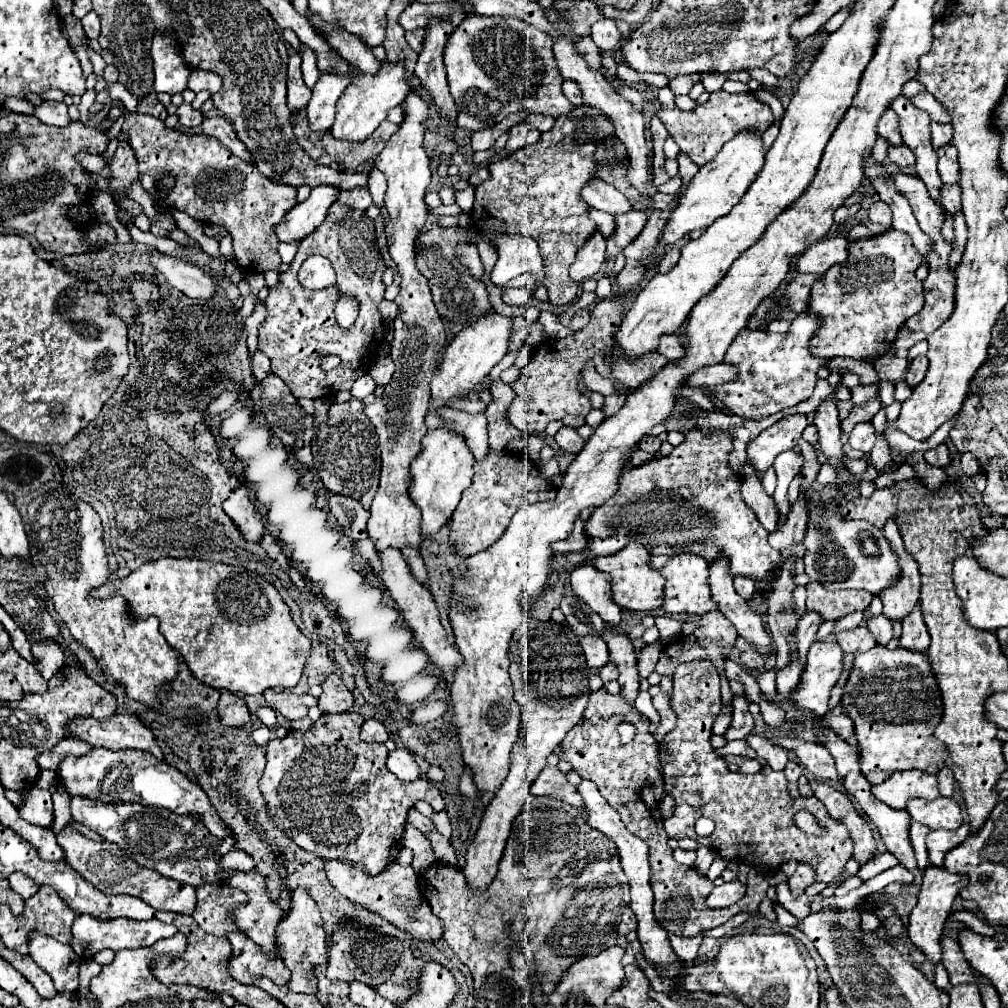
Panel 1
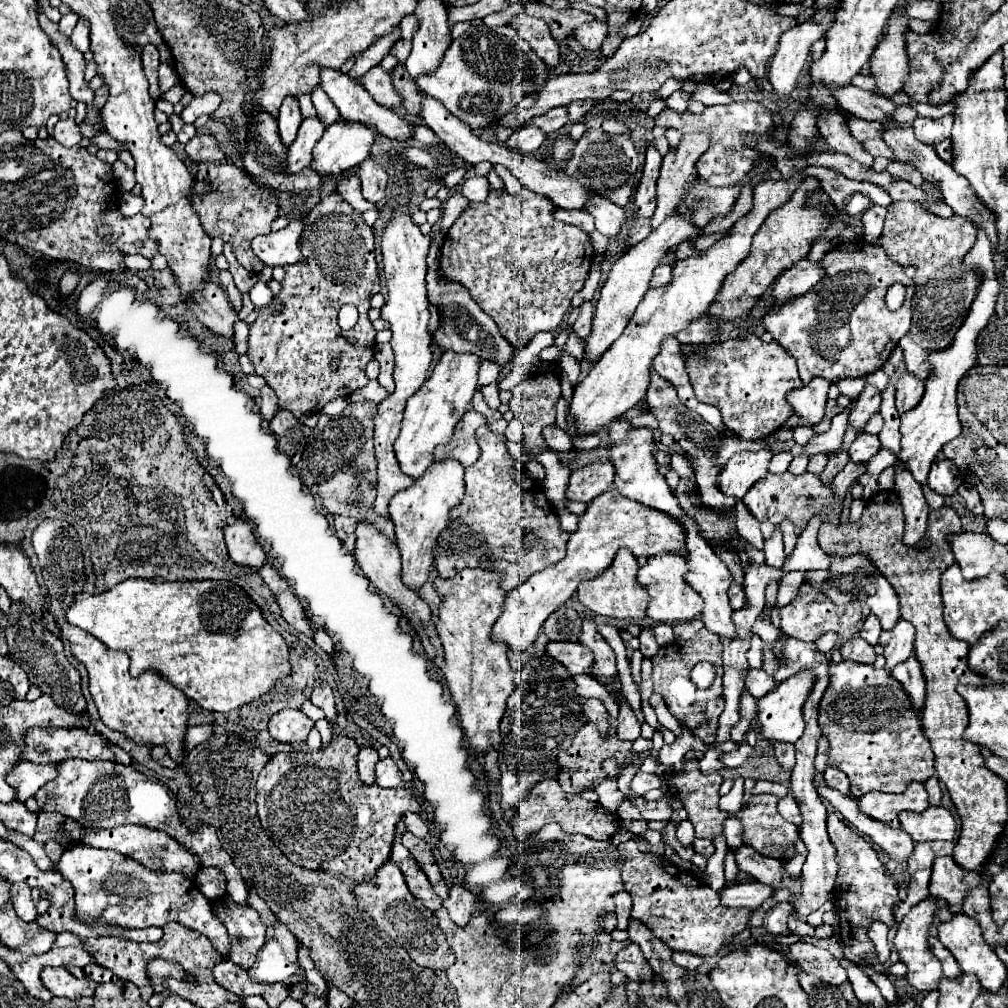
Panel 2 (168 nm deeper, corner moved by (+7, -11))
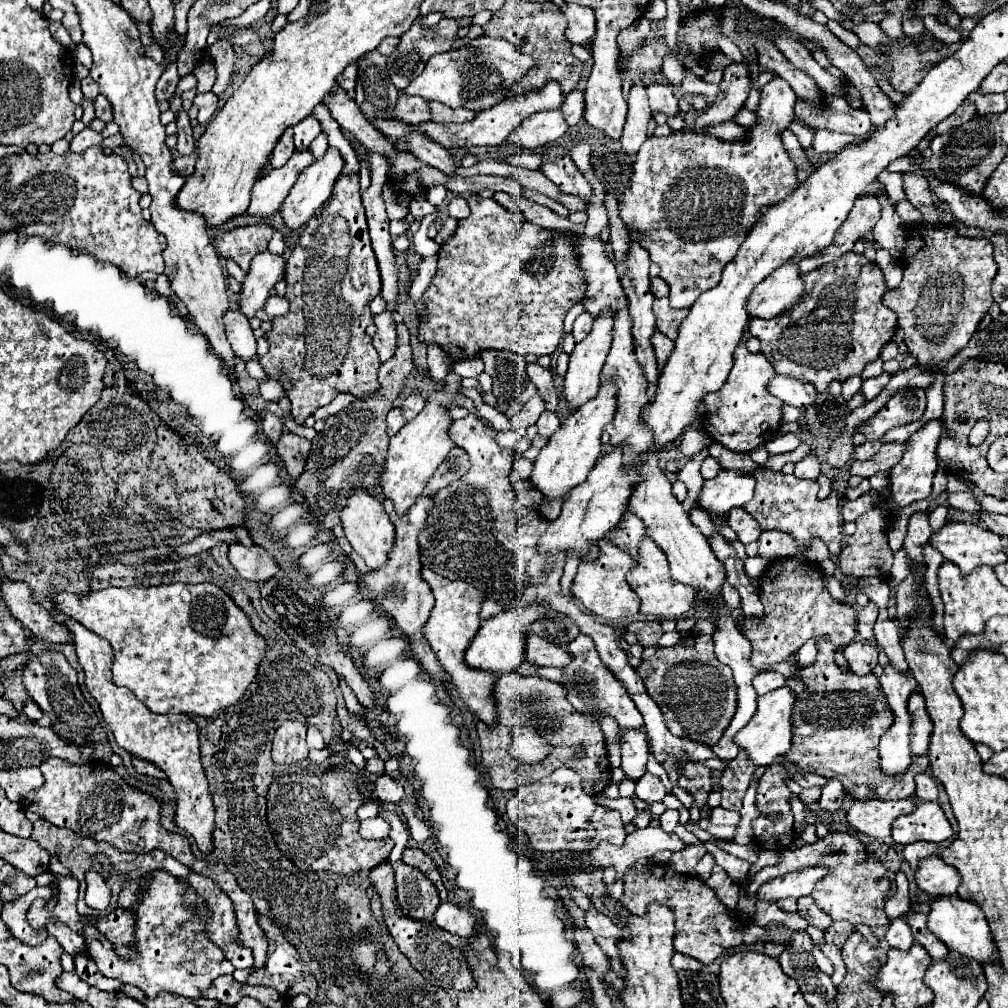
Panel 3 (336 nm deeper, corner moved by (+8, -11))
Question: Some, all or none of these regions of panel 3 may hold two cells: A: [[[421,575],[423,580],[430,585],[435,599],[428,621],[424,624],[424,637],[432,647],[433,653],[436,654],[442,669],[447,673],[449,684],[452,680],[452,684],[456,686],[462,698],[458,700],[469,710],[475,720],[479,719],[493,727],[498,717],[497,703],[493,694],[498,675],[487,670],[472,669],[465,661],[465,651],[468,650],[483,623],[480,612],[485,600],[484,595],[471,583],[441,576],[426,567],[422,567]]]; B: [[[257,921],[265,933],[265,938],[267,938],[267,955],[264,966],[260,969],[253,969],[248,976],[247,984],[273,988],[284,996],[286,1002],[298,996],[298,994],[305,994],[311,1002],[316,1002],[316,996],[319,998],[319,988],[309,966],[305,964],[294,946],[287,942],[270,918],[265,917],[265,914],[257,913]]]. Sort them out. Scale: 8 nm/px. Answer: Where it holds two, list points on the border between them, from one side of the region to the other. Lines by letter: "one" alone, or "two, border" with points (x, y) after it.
A: one
B: one

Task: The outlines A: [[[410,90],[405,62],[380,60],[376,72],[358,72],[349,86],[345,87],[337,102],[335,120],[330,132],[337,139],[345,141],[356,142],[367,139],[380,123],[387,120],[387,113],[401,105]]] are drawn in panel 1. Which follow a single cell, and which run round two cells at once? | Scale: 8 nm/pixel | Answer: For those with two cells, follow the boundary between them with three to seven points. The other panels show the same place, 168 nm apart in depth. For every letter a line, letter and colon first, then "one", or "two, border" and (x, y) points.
A: one

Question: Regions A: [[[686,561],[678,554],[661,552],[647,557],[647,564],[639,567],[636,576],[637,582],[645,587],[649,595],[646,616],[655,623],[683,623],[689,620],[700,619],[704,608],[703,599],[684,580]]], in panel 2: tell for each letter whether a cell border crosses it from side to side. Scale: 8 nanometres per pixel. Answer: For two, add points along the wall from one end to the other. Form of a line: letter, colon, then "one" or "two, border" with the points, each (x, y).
A: one

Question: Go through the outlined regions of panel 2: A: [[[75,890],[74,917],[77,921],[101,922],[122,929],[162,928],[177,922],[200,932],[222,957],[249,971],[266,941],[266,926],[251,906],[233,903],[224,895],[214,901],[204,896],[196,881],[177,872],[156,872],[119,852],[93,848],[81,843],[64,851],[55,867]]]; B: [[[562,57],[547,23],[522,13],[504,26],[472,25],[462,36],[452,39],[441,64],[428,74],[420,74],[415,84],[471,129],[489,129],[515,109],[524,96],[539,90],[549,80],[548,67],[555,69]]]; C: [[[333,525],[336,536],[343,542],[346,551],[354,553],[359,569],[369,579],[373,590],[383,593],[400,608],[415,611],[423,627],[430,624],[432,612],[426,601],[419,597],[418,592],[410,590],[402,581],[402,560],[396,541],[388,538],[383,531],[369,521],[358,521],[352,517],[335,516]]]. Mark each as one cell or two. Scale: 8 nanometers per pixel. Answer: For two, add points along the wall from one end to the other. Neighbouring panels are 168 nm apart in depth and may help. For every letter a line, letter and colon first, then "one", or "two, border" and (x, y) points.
A: two, border (211, 902), (214, 914), (226, 929), (230, 939), (229, 960)
B: two, border (507, 24), (526, 41), (547, 67)
C: two, border (358, 521), (353, 530), (355, 536), (354, 552)

